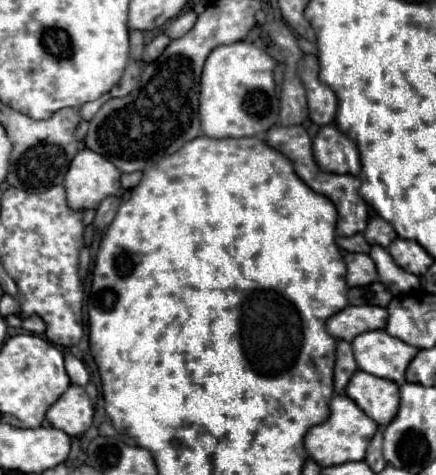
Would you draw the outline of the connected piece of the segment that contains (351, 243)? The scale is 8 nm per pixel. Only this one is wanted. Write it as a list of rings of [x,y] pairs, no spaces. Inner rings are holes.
[[[361,233],[351,235],[351,237],[337,237],[335,243],[339,247],[343,247],[345,251],[351,251],[351,253],[367,253],[371,249],[369,243],[365,243],[365,237]]]

